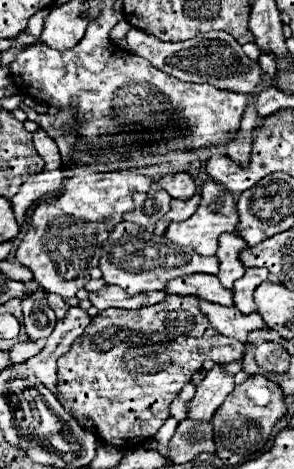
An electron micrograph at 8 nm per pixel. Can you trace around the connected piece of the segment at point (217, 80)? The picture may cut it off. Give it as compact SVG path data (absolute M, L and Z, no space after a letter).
M130 28L128 30L128 50L132 54L144 56L154 66L158 66L162 72L182 82L212 84L218 90L228 90L228 92L238 92L238 94L250 94L256 86L262 84L260 64L252 62L242 52L242 46L228 32L210 30L186 42L162 42L156 36L148 34L146 30Z

